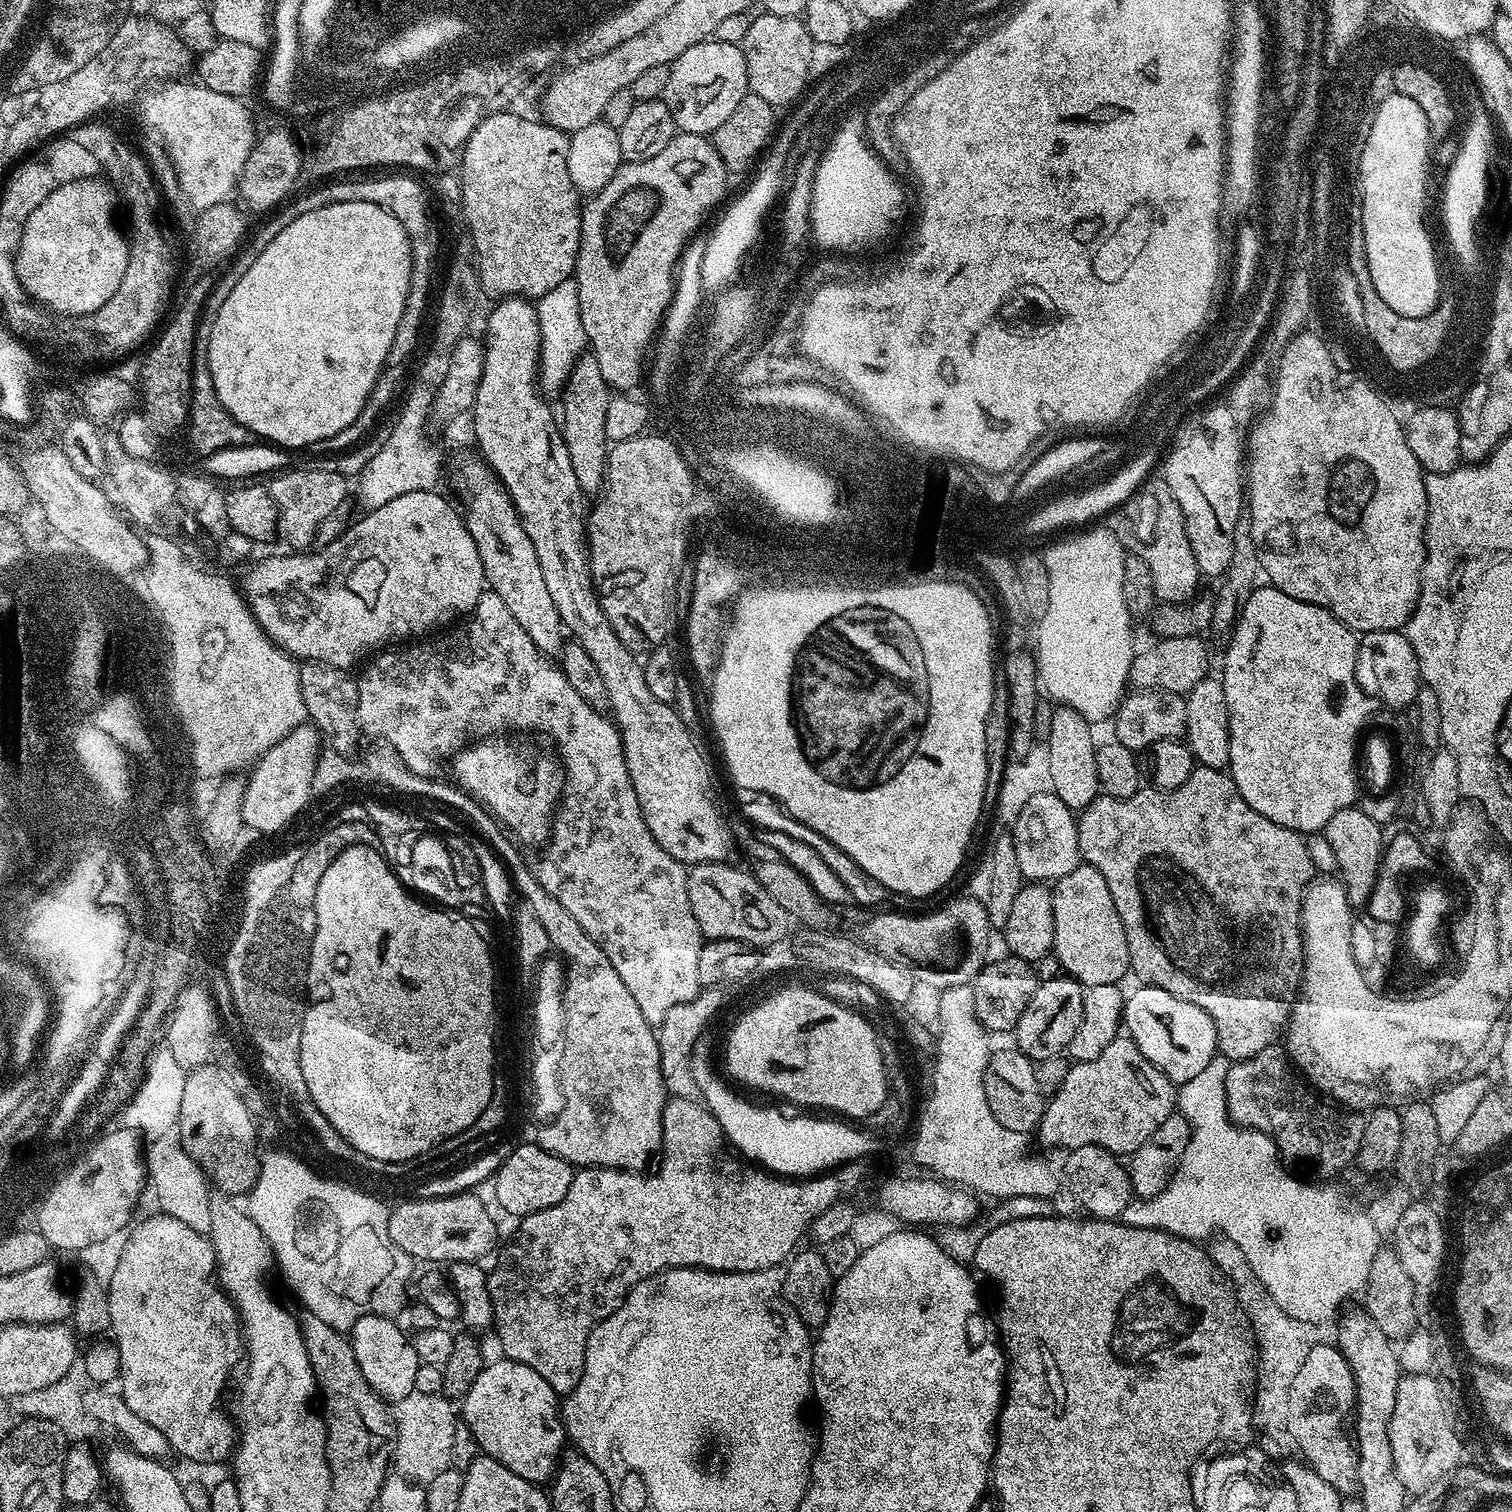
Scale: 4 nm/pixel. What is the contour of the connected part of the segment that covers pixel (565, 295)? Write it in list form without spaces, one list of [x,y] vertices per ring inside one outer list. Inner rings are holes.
[[[575,279],[560,282],[546,295],[539,297],[536,305],[540,330],[538,378],[545,391],[547,389],[559,391],[567,383],[577,358],[583,355],[587,347],[585,331],[582,328],[581,311],[578,310],[578,290]]]

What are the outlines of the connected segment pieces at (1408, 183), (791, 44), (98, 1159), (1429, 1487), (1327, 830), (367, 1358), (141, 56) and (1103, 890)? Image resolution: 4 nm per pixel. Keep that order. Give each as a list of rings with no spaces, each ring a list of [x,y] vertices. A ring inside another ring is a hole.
[[[1391,94],[1377,108],[1360,162],[1361,226],[1368,273],[1378,298],[1406,318],[1426,315],[1436,303],[1432,248],[1420,228],[1420,188],[1424,188],[1424,143],[1430,140],[1426,114],[1405,96]]]
[[[761,11],[752,16],[750,30],[746,30],[746,38],[743,42],[744,57],[746,58],[746,74],[748,75],[748,91],[758,94],[758,98],[770,102],[773,108],[783,109],[783,104],[795,105],[803,94],[804,87],[808,84],[808,71],[812,68],[812,48],[814,41],[809,25],[803,19],[791,16],[782,18],[778,14],[770,14]]]
[[[116,1127],[105,1131],[93,1143],[97,1144],[77,1164],[71,1165],[68,1180],[64,1180],[60,1188],[52,1191],[52,1197],[46,1198],[44,1203],[44,1213],[38,1214],[38,1222],[44,1228],[46,1240],[52,1244],[58,1244],[69,1253],[72,1252],[71,1244],[87,1244],[91,1249],[103,1240],[118,1235],[120,1231],[123,1233],[133,1223],[132,1211],[135,1210],[144,1188],[146,1192],[146,1152],[142,1144],[140,1148],[141,1137],[133,1129]]]
[[[1401,1375],[1398,1382],[1398,1394],[1394,1402],[1394,1415],[1390,1417],[1390,1447],[1394,1449],[1394,1467],[1398,1469],[1398,1478],[1402,1478],[1402,1486],[1409,1497],[1417,1496],[1420,1500],[1443,1500],[1452,1487],[1454,1474],[1462,1466],[1465,1459],[1465,1445],[1452,1436],[1448,1428],[1448,1417],[1444,1416],[1440,1402],[1444,1398],[1445,1389],[1435,1375]]]
[[[1358,806],[1343,808],[1326,822],[1322,835],[1334,850],[1338,879],[1346,890],[1346,898],[1355,903],[1358,909],[1365,907],[1371,891],[1374,890],[1376,879],[1379,878],[1381,860],[1386,845],[1383,842],[1382,825],[1374,822]]]
[[[391,1315],[359,1316],[352,1321],[350,1339],[354,1346],[354,1358],[358,1366],[362,1366],[362,1378],[366,1378],[366,1382],[370,1382],[373,1390],[383,1396],[385,1401],[395,1402],[417,1391],[416,1375],[422,1371],[422,1365],[415,1343],[409,1333],[396,1325]]]
[[[157,17],[128,20],[116,38],[89,63],[68,78],[44,86],[39,91],[39,107],[44,116],[41,132],[43,139],[48,140],[65,133],[79,123],[101,115],[98,113],[109,107],[128,104],[132,99],[133,103],[141,89],[148,85],[185,77],[182,75],[191,64],[193,67],[194,54],[173,27],[168,28],[159,20]]]
[[[1082,862],[1073,872],[1055,881],[1052,888],[1052,905],[1054,906],[1054,942],[1052,946],[1061,969],[1085,988],[1120,984],[1123,976],[1129,975],[1130,972],[1126,930],[1118,918],[1118,910],[1114,906],[1110,886],[1106,886],[1106,878],[1102,878],[1102,874],[1098,874],[1098,870],[1094,866]]]

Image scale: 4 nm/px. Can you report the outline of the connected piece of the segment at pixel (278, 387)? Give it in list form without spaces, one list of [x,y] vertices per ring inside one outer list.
[[[334,202],[330,206],[322,206],[322,210],[310,210],[310,214],[302,214],[302,218],[294,218],[284,227],[282,234],[278,234],[278,238],[274,238],[258,258],[254,258],[254,266],[242,274],[238,286],[230,290],[230,298],[222,302],[218,318],[214,318],[214,330],[210,330],[208,369],[214,378],[218,402],[222,402],[237,422],[249,428],[253,437],[285,450],[307,449],[319,440],[330,439],[332,435],[346,430],[362,414],[376,379],[388,364],[390,346],[394,342],[394,334],[398,334],[398,322],[402,322],[411,285],[412,247],[402,222],[398,222],[387,208],[374,202]]]

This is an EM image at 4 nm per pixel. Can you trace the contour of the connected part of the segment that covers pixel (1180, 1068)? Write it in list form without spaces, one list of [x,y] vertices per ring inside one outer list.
[[[1140,986],[1136,993],[1129,995],[1124,1002],[1123,1027],[1127,1035],[1146,1054],[1158,1070],[1167,1074],[1173,1084],[1179,1086],[1190,1078],[1195,1078],[1205,1066],[1210,1066],[1213,1056],[1217,1055],[1216,1027],[1194,1002],[1174,998],[1166,990],[1151,986]]]

